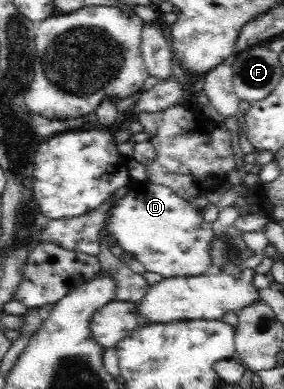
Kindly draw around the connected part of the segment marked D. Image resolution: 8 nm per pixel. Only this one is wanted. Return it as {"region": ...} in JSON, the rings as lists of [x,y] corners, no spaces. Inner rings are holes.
{"region":[[[132,181],[125,196],[116,199],[115,204],[109,207],[103,229],[107,233],[107,240],[113,241],[122,251],[142,262],[147,271],[156,272],[162,278],[198,277],[214,272],[210,254],[213,227],[197,213],[190,202],[184,201],[167,187]]]}

